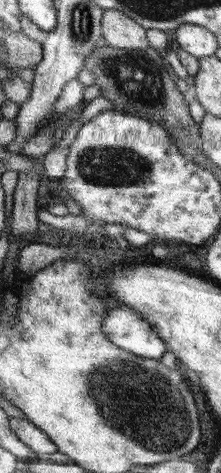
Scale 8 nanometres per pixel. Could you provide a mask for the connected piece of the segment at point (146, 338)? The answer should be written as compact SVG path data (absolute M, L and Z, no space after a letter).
M128 306L114 307L102 317L102 332L110 341L136 356L160 360L168 345L156 328L142 320L140 312Z

